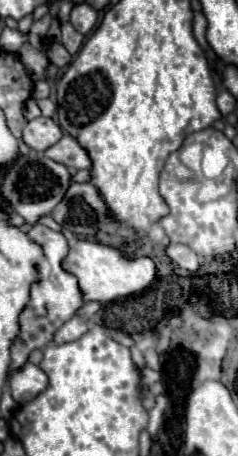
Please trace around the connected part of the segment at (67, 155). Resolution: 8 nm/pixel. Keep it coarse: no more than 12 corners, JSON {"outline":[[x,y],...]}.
{"outline":[[70,134],[48,148],[46,156],[74,170],[90,170],[86,148]]}

